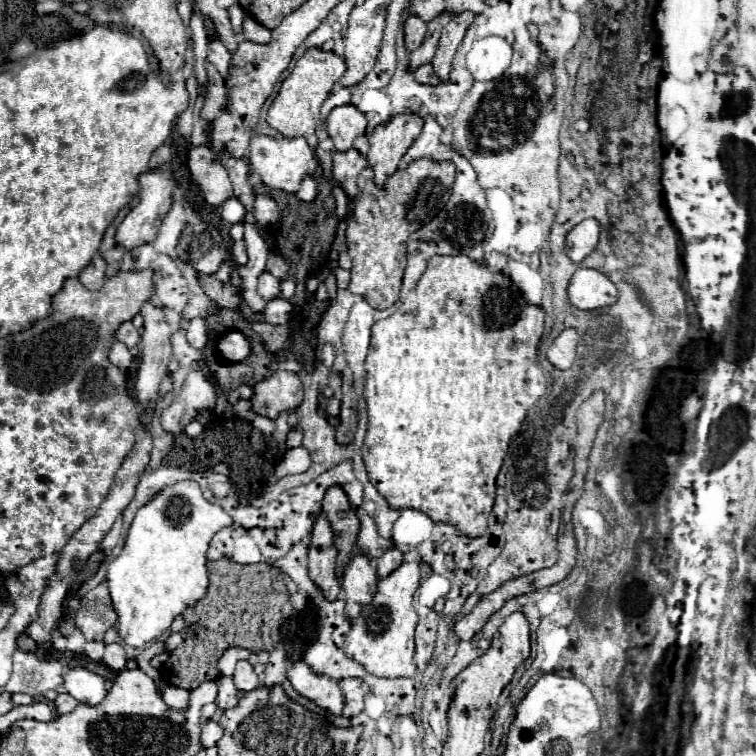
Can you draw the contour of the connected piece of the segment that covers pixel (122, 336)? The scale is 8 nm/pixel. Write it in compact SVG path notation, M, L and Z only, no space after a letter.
M125 321L125 323L119 327L119 331L117 331L117 339L131 349L131 347L135 347L135 345L139 343L141 335L139 335L139 331L133 327L131 321Z

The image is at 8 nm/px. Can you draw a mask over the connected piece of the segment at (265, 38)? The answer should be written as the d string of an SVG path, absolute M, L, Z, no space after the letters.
M247 13L243 17L243 33L241 35L253 43L269 43L269 39L271 39L271 31L265 25L259 25L259 21L255 21Z

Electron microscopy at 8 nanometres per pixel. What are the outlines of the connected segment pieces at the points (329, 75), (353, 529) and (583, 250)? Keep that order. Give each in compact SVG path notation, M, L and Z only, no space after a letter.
M317 47L307 49L305 55L295 63L289 77L281 83L281 89L267 111L267 123L287 139L305 137L307 143L315 149L317 147L315 131L321 123L319 107L327 99L335 81L339 81L343 73L345 73L345 61L339 55L335 55L331 51L317 49Z
M331 487L323 497L323 515L331 523L333 535L335 535L335 547L339 551L337 557L337 577L343 575L345 565L349 563L349 553L357 541L359 535L359 519L355 511L351 509L347 495L341 487Z
M585 219L577 223L569 233L567 233L567 255L573 261L583 261L599 241L599 223L595 219Z

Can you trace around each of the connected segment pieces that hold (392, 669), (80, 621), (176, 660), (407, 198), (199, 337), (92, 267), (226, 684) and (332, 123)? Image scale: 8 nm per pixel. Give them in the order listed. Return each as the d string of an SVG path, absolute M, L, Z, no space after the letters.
M405 561L389 577L381 579L377 593L367 609L361 611L357 619L351 621L351 631L345 641L345 653L363 665L375 677L413 677L413 633L417 625L417 613L413 607L413 593L421 581L419 561Z
M105 581L81 597L75 621L87 641L103 641L105 631L117 623L117 613L111 605Z
M231 559L209 561L209 587L205 597L183 613L185 623L193 623L197 631L187 637L169 655L169 683L183 689L195 689L207 679L217 679L217 659L227 647L245 647L251 653L271 651L279 641L279 625L291 617L289 591L283 573L269 563L239 565Z
M419 159L413 161L409 165L409 169L405 171L395 171L387 181L385 187L379 189L373 183L373 171L367 167L361 171L359 175L359 199L355 203L353 215L349 219L347 231L345 231L345 239L347 239L347 253L353 261L351 265L351 283L349 283L349 291L355 295L361 295L367 299L367 303L375 309L387 309L393 303L397 303L399 299L399 289L401 289L401 279L403 279L403 271L407 265L405 253L407 253L407 239L411 233L415 233L417 229L421 229L423 225L427 225L449 201L451 195L451 185L455 181L455 165L451 161L431 161L431 159Z
M191 319L187 325L187 341L195 349L203 349L207 345L207 321Z
M97 253L97 255L91 259L91 263L87 265L87 269L79 275L79 281L81 281L87 289L97 291L97 289L103 285L103 281L105 281L105 267L107 267L105 259Z
M219 677L217 685L219 685L219 695L215 699L217 707L221 707L221 709L233 709L239 703L239 695L237 695L237 689L233 685L233 679Z
M341 105L329 113L325 125L329 137L335 143L335 149L347 151L353 147L355 137L365 133L367 119L355 105Z

